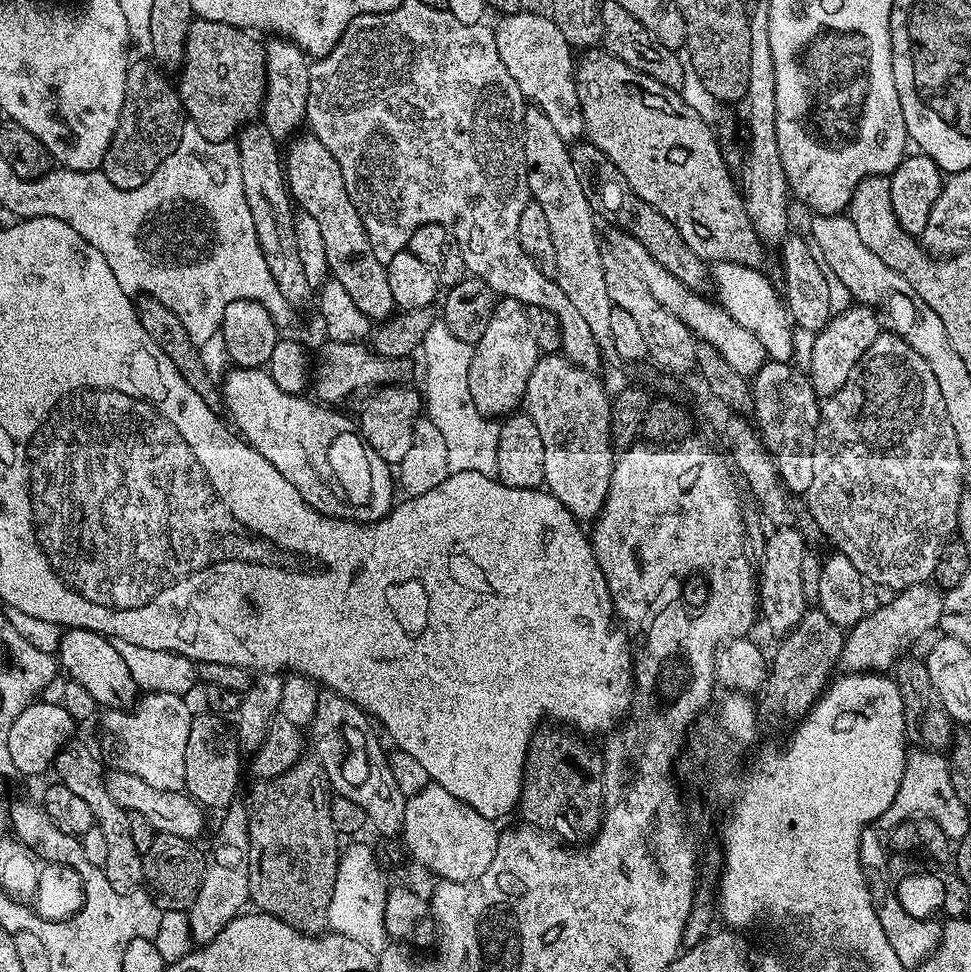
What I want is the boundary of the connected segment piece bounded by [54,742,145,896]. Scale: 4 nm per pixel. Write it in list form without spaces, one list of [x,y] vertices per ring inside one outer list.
[[[76,743],[65,744],[56,756],[54,761],[55,779],[67,786],[74,794],[78,794],[78,798],[82,798],[86,802],[86,806],[90,806],[94,827],[102,830],[102,835],[106,838],[106,862],[103,866],[106,882],[110,882],[110,886],[114,886],[114,890],[118,890],[118,894],[127,896],[135,893],[139,889],[136,888],[139,884],[141,887],[145,883],[144,858],[141,852],[134,847],[134,841],[130,835],[128,811],[122,806],[118,806],[118,802],[114,802],[114,798],[110,798],[110,792],[104,786],[106,772],[97,753],[95,751],[92,753],[84,744]]]

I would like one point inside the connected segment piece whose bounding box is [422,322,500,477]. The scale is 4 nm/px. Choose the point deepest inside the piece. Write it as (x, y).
(471, 439)

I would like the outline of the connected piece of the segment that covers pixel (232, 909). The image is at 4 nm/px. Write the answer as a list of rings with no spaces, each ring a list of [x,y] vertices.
[[[242,803],[228,805],[212,844],[212,853],[207,853],[202,874],[202,886],[198,898],[194,898],[187,911],[191,943],[196,946],[209,944],[235,916],[241,915],[249,907],[250,890],[250,826],[248,809]]]

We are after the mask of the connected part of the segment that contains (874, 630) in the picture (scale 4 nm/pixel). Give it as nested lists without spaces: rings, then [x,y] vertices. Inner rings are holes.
[[[931,583],[901,588],[893,596],[896,596],[893,600],[886,601],[873,612],[871,609],[856,625],[847,629],[838,663],[841,669],[848,672],[891,669],[907,644],[922,639],[931,628],[939,625],[944,601]]]

